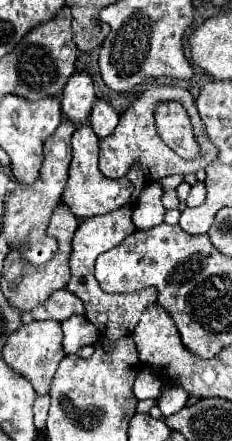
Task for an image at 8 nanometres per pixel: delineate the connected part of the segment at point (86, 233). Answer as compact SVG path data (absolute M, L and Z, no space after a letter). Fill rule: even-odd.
M123 206L121 210L115 210L113 214L105 214L101 218L87 218L79 224L75 236L73 236L73 250L69 256L69 268L71 268L71 280L67 284L67 288L81 298L81 302L85 304L85 316L91 324L95 324L95 328L99 330L99 334L107 340L119 340L123 336L133 334L139 316L145 308L153 306L157 300L157 292L153 288L145 288L133 294L107 294L101 290L99 282L93 276L93 268L95 268L95 260L99 254L107 252L109 248L117 246L123 242L123 238L127 238L131 232L135 230L133 222L131 222L131 206Z

